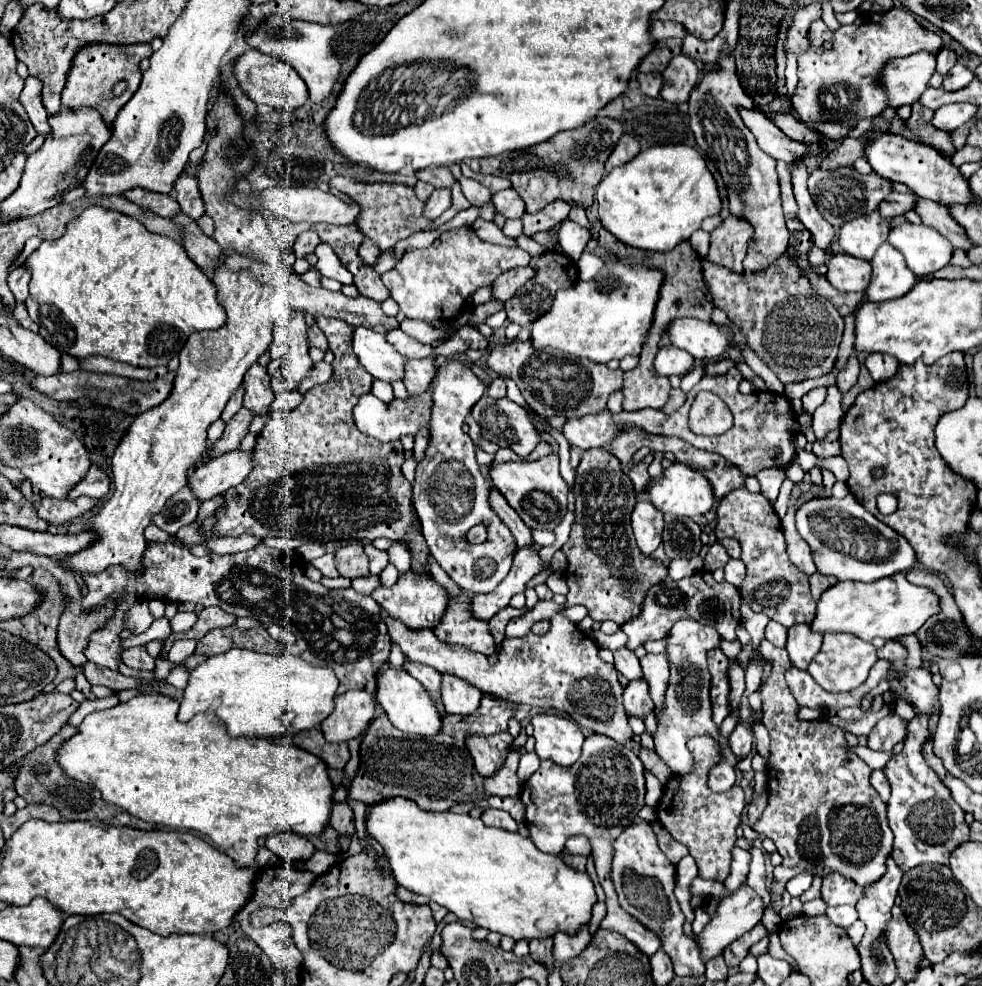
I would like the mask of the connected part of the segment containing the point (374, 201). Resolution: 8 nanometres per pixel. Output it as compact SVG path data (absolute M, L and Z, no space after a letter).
M336 175L330 181L330 187L336 187L338 191L346 193L350 199L354 199L362 207L362 213L360 213L356 225L360 227L362 233L366 233L368 239L376 241L382 251L388 251L400 239L406 239L418 231L426 231L432 225L432 221L428 217L424 217L424 203L414 195L414 187L410 187L410 185L404 185L404 183L362 183L362 181L356 181L352 177L346 177L346 175Z

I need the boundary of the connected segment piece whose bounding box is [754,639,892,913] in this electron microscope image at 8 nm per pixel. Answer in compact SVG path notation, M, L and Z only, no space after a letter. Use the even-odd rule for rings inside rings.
M766 639L762 641L760 649L762 655L766 659L772 659L774 665L772 675L768 677L768 681L762 685L760 691L764 705L762 723L770 733L772 745L770 745L770 767L768 767L770 801L764 813L760 815L760 819L754 823L754 831L760 833L762 837L770 837L784 859L780 867L774 867L774 881L772 881L772 911L780 913L782 893L786 889L786 883L800 873L812 873L820 877L830 873L840 873L842 877L852 879L860 887L868 887L874 881L878 881L886 873L886 859L892 853L892 831L886 819L886 803L870 785L872 769L854 751L848 751L844 731L828 721L810 723L798 719L800 707L784 681L784 671L792 667L786 649L778 649Z

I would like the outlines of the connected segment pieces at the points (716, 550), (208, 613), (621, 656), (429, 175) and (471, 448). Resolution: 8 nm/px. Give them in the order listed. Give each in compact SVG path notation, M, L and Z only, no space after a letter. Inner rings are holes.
M716 541L716 543L712 543L710 545L710 551L708 551L708 555L706 555L706 559L704 559L704 567L706 569L720 569L720 567L724 567L724 561L728 561L730 557L728 557L728 553L726 553L726 549Z
M204 609L204 611L198 613L198 621L194 623L192 629L188 629L188 631L184 631L184 633L172 633L172 635L166 639L164 651L170 651L170 647L172 647L172 643L174 643L176 639L202 639L202 637L204 637L208 631L212 631L214 627L218 627L218 615L216 615L216 611Z
M626 647L616 649L616 651L614 651L614 659L616 659L616 663L614 663L616 669L618 669L628 681L638 679L638 675L642 675L640 661L638 661L638 657L636 657L630 649L626 649Z
M428 167L428 169L420 169L416 171L416 177L420 181L426 181L434 187L452 187L452 183L456 181L456 177L450 173L448 167Z
M454 353L448 357L448 363L444 367L436 367L436 375L432 379L432 411L430 411L430 439L428 447L424 451L424 459L416 467L416 479L414 479L414 509L422 523L422 535L428 543L430 555L438 561L438 565L452 577L452 581L464 589L466 593L490 593L496 589L496 585L508 575L512 567L512 559L516 553L516 539L510 533L510 529L502 523L502 519L492 511L488 497L490 497L490 481L484 477L478 461L476 461L476 445L470 439L468 433L462 431L464 417L470 413L470 409L478 403L478 399L484 395L486 385L484 381L472 371L470 361L462 353ZM468 523L488 523L488 541L482 545L470 545L466 541Z

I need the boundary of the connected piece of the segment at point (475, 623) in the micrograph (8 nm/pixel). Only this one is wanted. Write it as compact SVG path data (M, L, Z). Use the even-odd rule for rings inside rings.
M458 595L448 597L446 613L440 621L440 625L434 629L434 635L440 641L464 645L472 651L494 655L496 645L488 633L488 625L482 619L476 619L470 609L470 597Z

